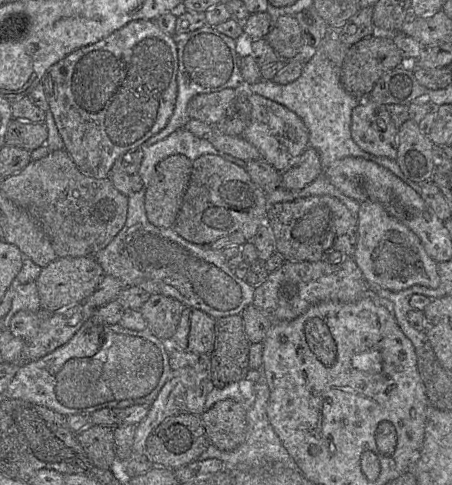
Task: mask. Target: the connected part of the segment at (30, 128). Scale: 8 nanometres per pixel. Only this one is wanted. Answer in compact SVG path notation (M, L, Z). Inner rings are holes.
M12 118L8 124L5 144L32 151L47 140L47 128L44 122L30 122Z

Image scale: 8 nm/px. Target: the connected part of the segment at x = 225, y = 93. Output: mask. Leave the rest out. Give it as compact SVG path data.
M232 88L198 94L189 101L187 107L188 114L192 119L215 126L224 116L237 94L238 91Z

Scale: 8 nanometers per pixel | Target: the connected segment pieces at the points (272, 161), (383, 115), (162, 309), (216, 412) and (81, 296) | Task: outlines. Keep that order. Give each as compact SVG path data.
M248 93L248 100L250 120L242 137L260 152L264 161L283 172L310 147L308 129L294 112L277 102L253 93Z
M370 99L361 102L352 111L351 137L366 153L395 159L398 129L386 107Z
M151 294L139 310L146 321L147 330L169 344L185 307L175 298Z
M225 399L205 410L201 419L212 445L222 451L232 451L247 438L247 411L240 403Z
M95 257L57 258L43 267L35 280L41 309L45 313L54 313L84 302L94 292L103 277L104 272Z

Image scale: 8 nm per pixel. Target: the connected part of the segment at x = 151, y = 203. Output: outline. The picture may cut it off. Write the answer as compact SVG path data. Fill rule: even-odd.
M182 154L168 156L156 164L144 196L145 214L152 225L173 227L192 166L193 161Z

